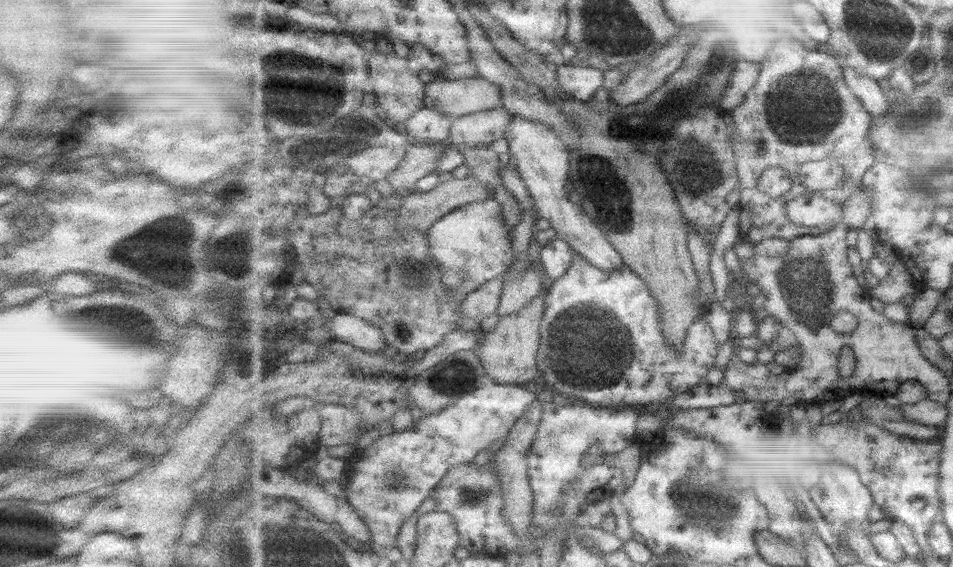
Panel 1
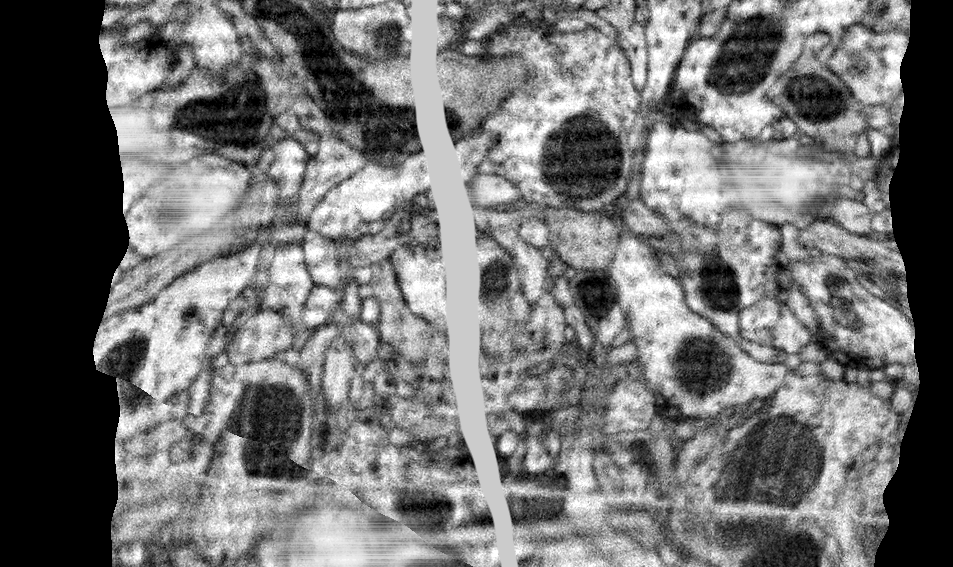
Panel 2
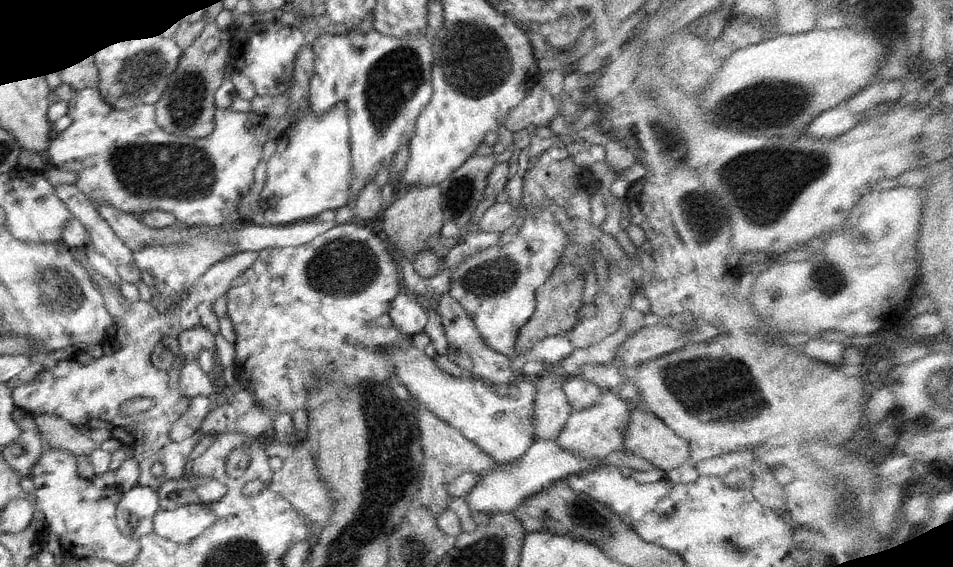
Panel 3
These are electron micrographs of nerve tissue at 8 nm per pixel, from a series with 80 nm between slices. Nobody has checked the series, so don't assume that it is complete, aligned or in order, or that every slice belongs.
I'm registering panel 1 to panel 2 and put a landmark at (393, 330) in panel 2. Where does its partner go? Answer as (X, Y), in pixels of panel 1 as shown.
(409, 209)

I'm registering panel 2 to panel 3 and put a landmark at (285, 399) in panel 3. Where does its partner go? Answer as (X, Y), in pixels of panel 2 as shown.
(485, 45)

